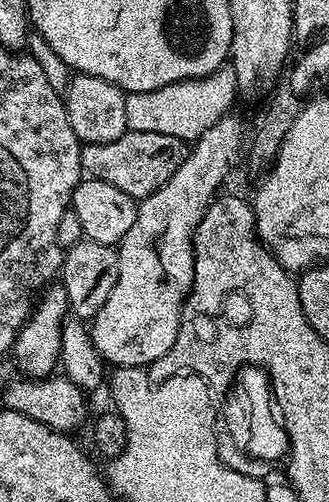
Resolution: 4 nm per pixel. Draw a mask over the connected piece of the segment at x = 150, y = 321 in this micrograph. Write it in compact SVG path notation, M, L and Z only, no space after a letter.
M225 116L217 120L207 131L194 139L195 151L188 153L183 159L181 168L169 176L169 180L157 192L142 199L138 203L139 215L133 220L133 228L125 232L123 241L118 243L119 263L117 264L117 284L113 284L113 292L109 292L109 300L101 304L101 312L90 319L89 333L95 351L104 363L112 367L141 366L150 367L169 348L173 348L173 340L177 340L179 317L183 311L183 302L193 284L195 275L195 229L203 213L207 211L216 197L219 185L227 178L231 165L245 150L245 134L243 138L243 122L239 118Z

